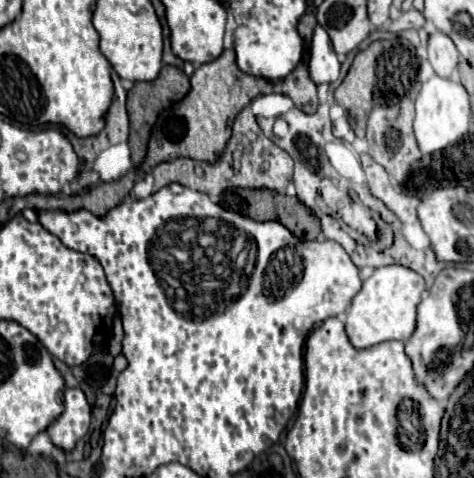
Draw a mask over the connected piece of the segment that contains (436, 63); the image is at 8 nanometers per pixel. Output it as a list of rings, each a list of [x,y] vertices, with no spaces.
[[[434,33],[428,39],[428,55],[430,55],[430,63],[434,67],[434,71],[440,77],[454,77],[454,71],[458,67],[458,51],[452,43],[452,39],[448,39],[444,33]]]

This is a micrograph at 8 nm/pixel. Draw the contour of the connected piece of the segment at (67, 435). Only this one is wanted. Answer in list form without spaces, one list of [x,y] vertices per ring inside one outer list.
[[[66,389],[64,391],[64,413],[48,427],[48,433],[54,445],[64,451],[72,451],[76,441],[82,439],[90,425],[90,405],[82,393],[82,389]]]

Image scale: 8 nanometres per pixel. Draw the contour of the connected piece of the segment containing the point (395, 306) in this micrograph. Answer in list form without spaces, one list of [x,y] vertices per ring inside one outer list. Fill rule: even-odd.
[[[402,265],[378,267],[354,295],[346,311],[346,333],[354,347],[366,349],[382,341],[406,341],[416,329],[416,307],[424,291],[424,279]]]

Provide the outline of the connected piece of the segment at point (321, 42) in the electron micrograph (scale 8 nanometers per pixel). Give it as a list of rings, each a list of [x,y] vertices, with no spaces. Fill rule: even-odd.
[[[314,27],[308,69],[310,69],[310,77],[316,85],[332,83],[338,79],[340,61],[338,61],[336,53],[332,51],[332,43],[328,39],[328,33],[322,27]]]

